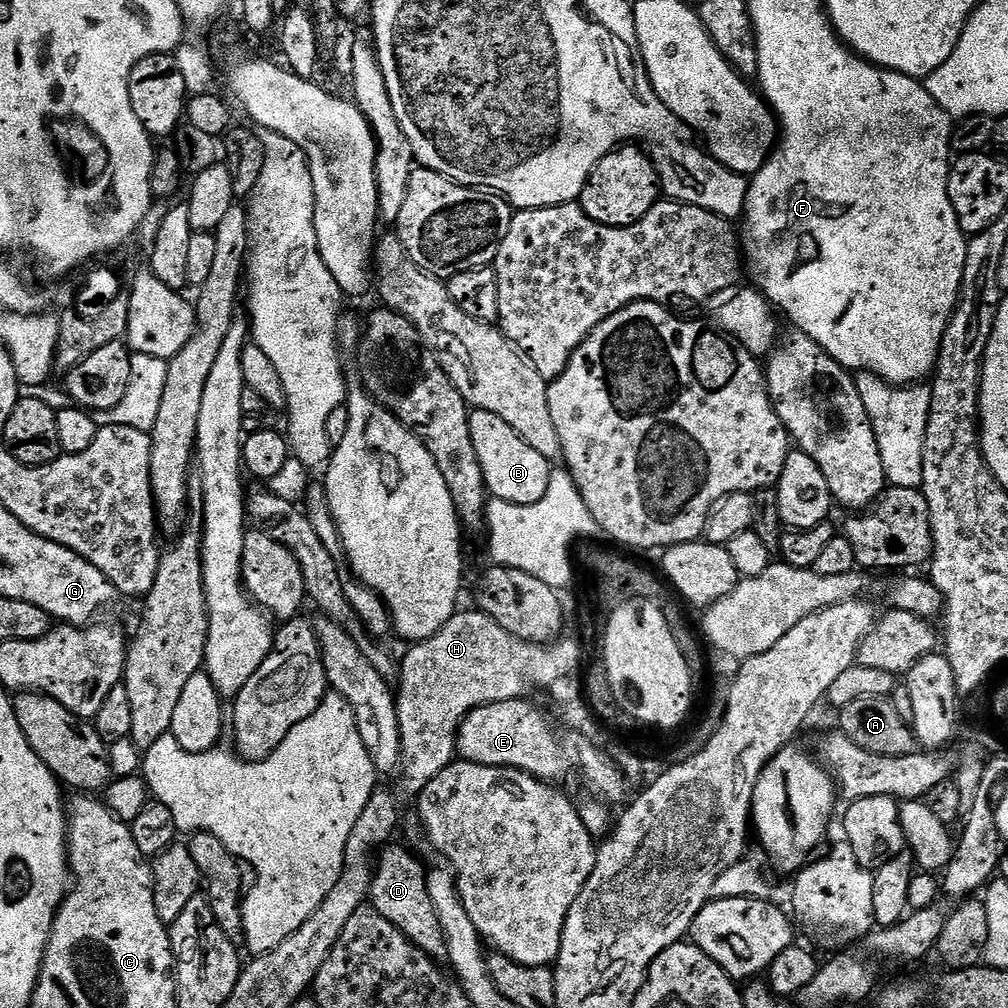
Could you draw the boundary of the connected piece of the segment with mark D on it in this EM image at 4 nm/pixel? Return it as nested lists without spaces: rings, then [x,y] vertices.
[[[385,847],[375,861],[370,891],[371,907],[427,956],[437,962],[447,961],[446,938],[442,934],[442,922],[438,922],[434,904],[430,902],[426,868],[423,868],[406,849],[392,847]]]

